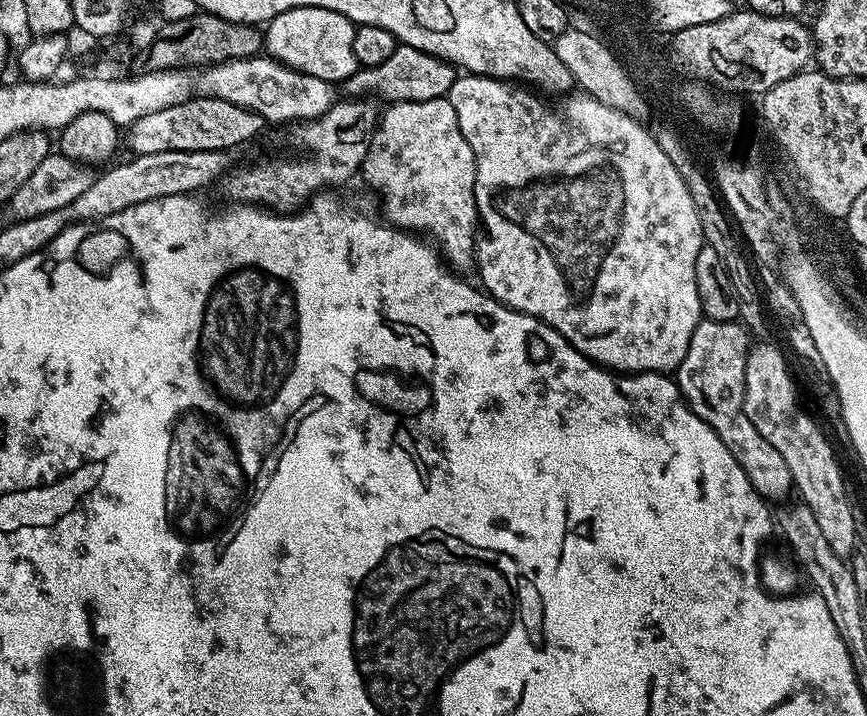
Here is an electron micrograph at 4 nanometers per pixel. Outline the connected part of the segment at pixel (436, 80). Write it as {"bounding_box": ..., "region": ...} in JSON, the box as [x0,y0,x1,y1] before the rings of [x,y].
{"bounding_box":[343,43,457,104],"region":[[[397,43],[394,54],[390,54],[390,58],[382,62],[382,66],[357,67],[350,78],[343,80],[343,95],[348,98],[375,98],[388,104],[443,100],[447,97],[450,86],[454,86],[457,75],[457,69],[449,60],[426,54],[422,50],[414,50],[414,46]]]}

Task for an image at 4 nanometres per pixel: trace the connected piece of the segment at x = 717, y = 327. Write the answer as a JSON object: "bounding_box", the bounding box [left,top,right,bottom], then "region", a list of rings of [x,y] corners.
{"bounding_box":[674,319,794,502],"region":[[[701,319],[690,338],[686,358],[682,358],[679,368],[675,369],[674,379],[676,385],[680,387],[680,394],[684,403],[692,407],[692,412],[698,414],[698,418],[702,418],[702,422],[706,422],[714,429],[718,438],[722,438],[726,450],[730,450],[730,454],[734,454],[738,466],[742,466],[746,478],[750,478],[757,494],[763,496],[765,501],[773,502],[772,500],[782,499],[788,491],[793,491],[794,485],[790,466],[786,466],[786,458],[782,458],[782,454],[778,454],[778,450],[774,450],[774,446],[770,446],[770,442],[766,442],[766,438],[762,438],[758,434],[754,422],[750,422],[750,418],[744,412],[746,362],[748,361],[750,339],[748,340],[748,332],[743,327],[747,328],[743,323],[734,320],[714,322],[713,320]]]}

